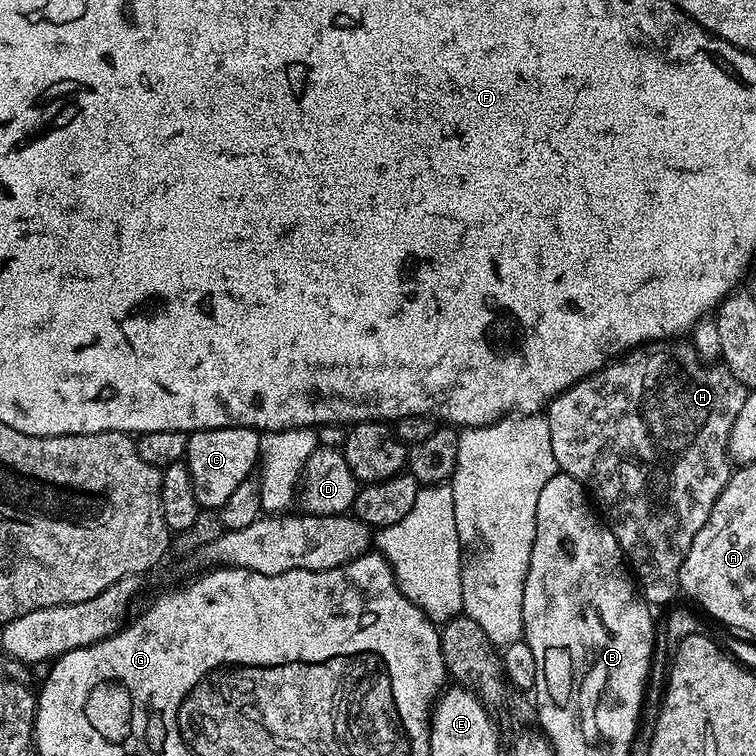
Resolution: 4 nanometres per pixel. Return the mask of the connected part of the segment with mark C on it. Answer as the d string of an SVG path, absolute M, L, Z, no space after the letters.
M211 428L193 432L188 437L186 463L199 507L220 510L235 492L241 491L244 479L253 475L260 454L261 433L254 428Z

